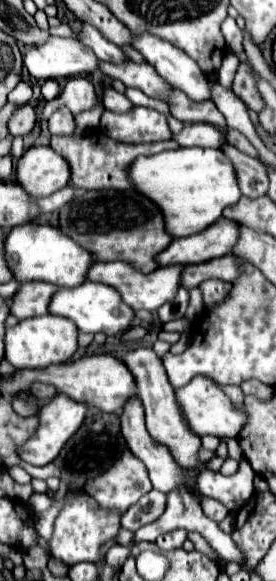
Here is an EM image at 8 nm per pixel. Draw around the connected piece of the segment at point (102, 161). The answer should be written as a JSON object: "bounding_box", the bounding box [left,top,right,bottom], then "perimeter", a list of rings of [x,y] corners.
{"bounding_box":[50,128,178,190],"perimeter":[[[96,128],[84,134],[74,134],[74,136],[52,136],[50,138],[50,148],[64,156],[70,164],[70,184],[78,190],[128,190],[132,188],[128,180],[128,166],[140,156],[140,154],[158,154],[162,150],[172,150],[178,148],[174,140],[164,140],[164,142],[148,142],[148,144],[124,144],[118,140],[112,140],[106,136],[104,130]]]}

